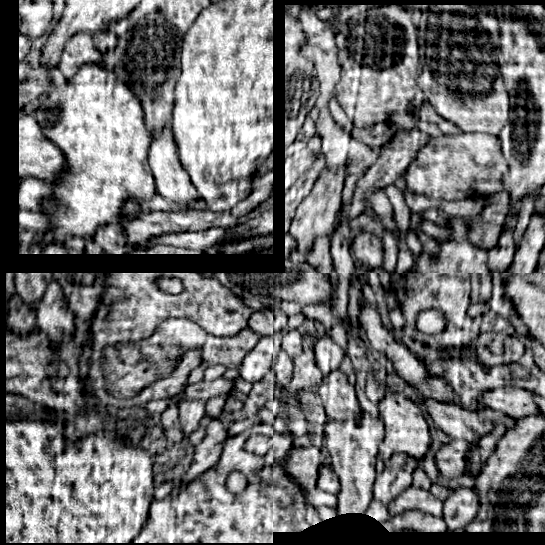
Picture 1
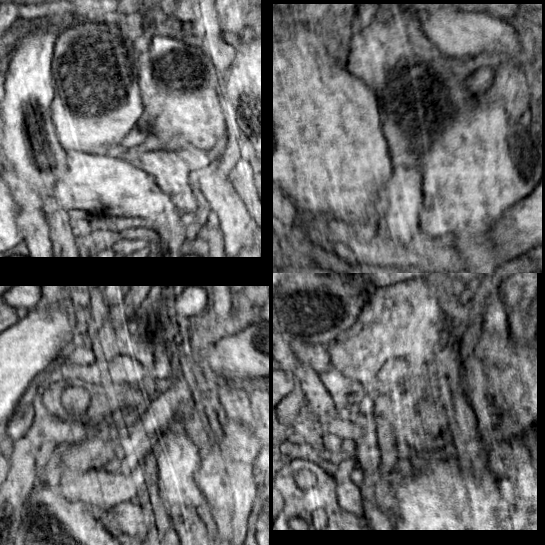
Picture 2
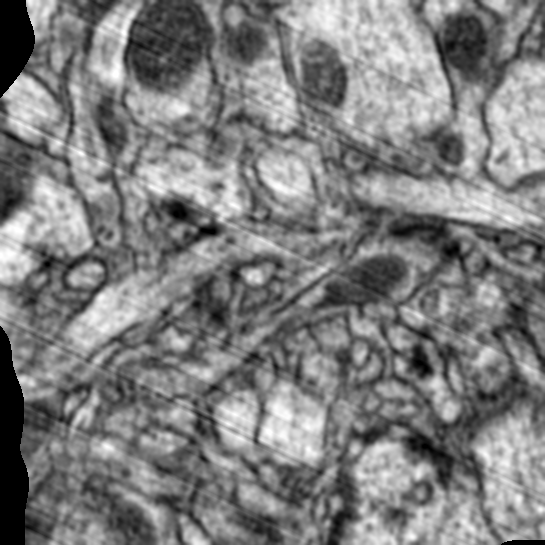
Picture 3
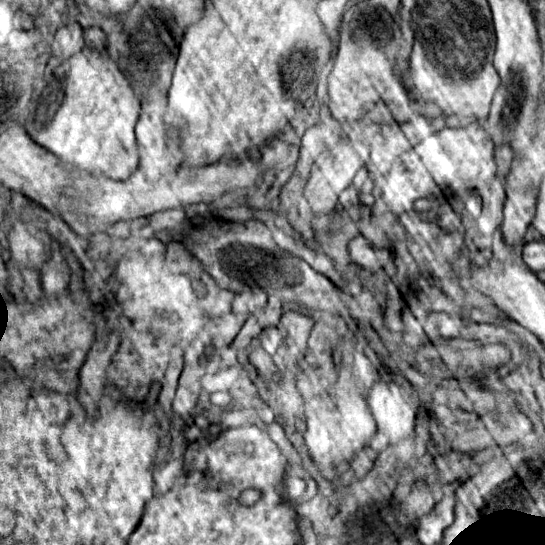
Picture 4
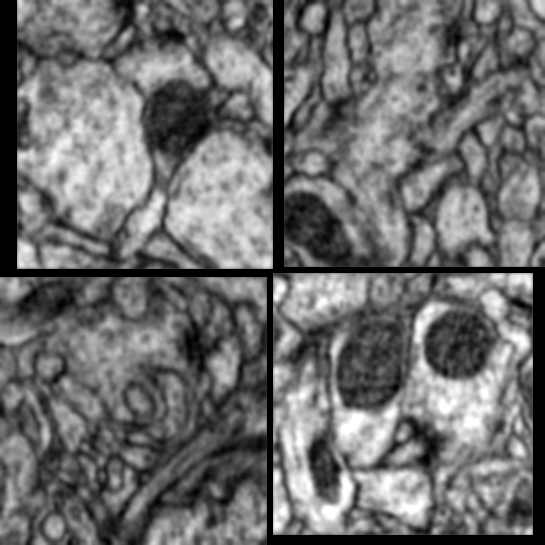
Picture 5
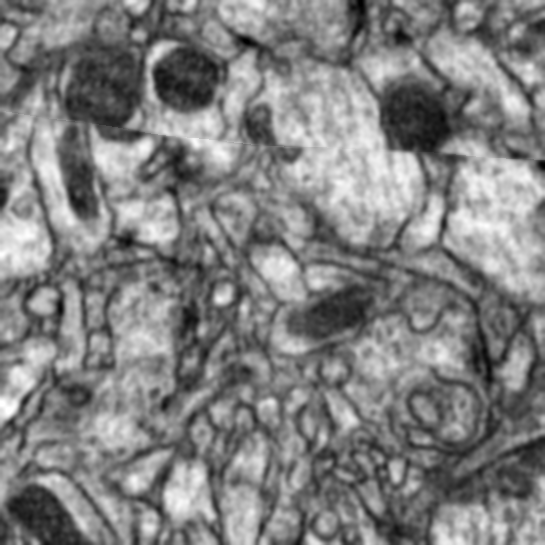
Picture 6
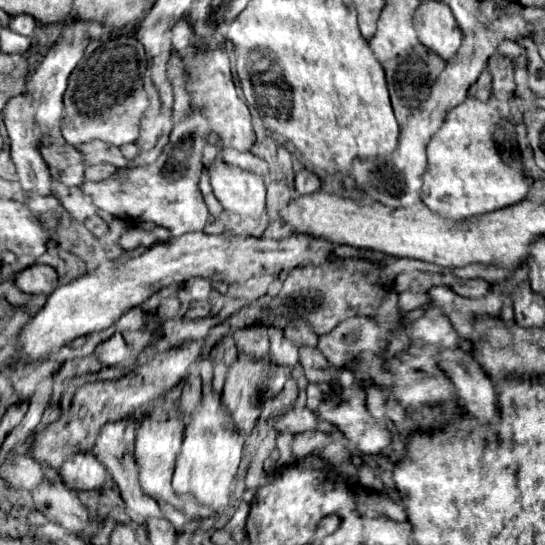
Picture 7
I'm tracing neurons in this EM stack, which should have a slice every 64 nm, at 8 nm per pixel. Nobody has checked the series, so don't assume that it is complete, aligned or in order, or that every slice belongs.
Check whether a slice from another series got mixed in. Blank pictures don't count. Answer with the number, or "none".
none

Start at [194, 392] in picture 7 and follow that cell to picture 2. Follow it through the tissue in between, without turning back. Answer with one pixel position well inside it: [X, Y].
[197, 428]

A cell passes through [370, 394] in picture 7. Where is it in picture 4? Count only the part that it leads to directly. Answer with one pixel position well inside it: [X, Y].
[169, 380]

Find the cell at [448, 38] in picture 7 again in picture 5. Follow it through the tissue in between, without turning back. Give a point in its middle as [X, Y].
[235, 68]

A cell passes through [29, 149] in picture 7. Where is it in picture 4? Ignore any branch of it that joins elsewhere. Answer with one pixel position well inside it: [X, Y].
[521, 184]

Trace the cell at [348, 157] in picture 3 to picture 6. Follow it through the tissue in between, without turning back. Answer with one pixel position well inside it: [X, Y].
[281, 206]

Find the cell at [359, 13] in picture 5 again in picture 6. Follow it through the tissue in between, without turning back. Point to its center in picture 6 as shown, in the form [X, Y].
[107, 280]

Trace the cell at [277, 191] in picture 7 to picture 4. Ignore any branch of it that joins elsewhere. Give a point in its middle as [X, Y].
[293, 209]

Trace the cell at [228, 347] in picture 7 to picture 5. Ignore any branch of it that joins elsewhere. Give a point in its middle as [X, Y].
[0, 426]

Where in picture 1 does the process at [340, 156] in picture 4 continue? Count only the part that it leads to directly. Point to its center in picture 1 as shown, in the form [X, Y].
[314, 215]

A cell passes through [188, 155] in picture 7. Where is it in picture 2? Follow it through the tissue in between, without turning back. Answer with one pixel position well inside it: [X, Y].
[105, 186]

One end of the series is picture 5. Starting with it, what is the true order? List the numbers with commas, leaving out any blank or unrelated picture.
5, 6, 1, 2, 4, 3, 7

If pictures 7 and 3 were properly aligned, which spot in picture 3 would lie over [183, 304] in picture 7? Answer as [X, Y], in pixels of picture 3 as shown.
[237, 294]

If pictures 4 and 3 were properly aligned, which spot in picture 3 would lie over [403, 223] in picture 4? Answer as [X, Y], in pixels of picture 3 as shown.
[224, 240]

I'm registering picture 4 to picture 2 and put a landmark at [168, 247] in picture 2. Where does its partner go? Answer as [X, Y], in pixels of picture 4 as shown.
[385, 230]

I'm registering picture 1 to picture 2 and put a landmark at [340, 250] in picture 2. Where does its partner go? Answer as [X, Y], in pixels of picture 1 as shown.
[234, 198]

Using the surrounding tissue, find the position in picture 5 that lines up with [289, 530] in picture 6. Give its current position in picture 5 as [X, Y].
[17, 534]

